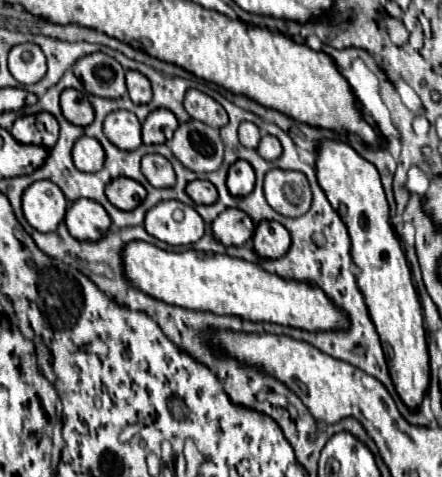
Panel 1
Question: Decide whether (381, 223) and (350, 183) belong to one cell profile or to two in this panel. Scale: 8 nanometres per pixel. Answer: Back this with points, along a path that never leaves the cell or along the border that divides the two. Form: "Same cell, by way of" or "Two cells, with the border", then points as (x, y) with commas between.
Same cell, by way of (374, 213), (367, 198)

